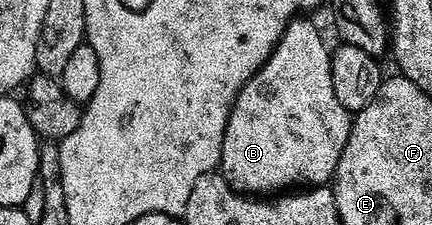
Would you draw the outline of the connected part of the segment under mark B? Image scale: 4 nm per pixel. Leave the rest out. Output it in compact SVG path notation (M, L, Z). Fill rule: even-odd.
M295 19L289 27L286 28L285 35L274 50L274 55L270 57L269 62L263 71L259 72L240 95L238 101L234 103L234 111L230 113L230 125L226 128L226 143L222 154L221 171L225 179L237 191L243 194L253 194L258 198L273 197L273 192L277 194L286 194L291 190L301 189L303 186L326 186L337 177L338 167L342 161L342 155L346 153L346 147L350 144L350 133L352 131L352 114L340 102L340 98L334 89L334 61L332 59L331 49L326 49L326 44L322 41L322 36L318 33L318 28L314 24L309 24L309 19ZM270 80L278 87L278 100L270 100Z

